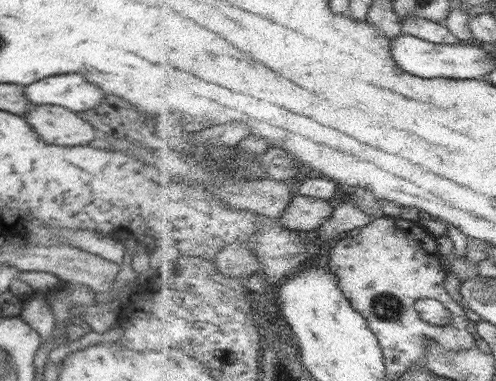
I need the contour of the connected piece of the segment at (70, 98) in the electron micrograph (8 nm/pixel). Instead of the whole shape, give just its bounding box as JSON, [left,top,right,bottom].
[24,73,107,112]

